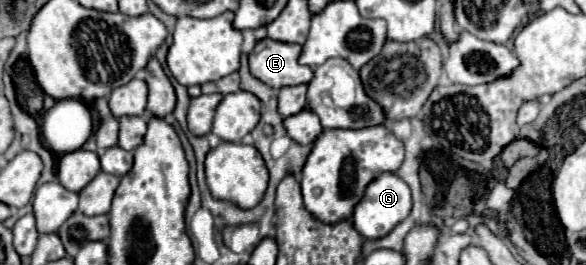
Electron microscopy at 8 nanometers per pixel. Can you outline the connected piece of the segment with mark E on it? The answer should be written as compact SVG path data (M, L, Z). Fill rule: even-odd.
M262 38L248 52L250 72L254 78L262 80L272 88L308 84L314 76L310 66L298 66L302 46L288 42L274 42L272 38Z

